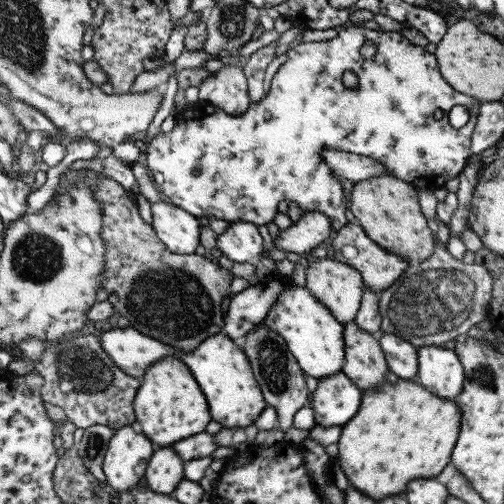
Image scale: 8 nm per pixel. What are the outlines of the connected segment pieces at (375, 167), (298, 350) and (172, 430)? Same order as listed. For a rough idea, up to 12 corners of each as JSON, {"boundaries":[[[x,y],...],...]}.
{"boundaries":[[[324,151],[336,178],[352,183],[391,172],[363,155]],[[291,283],[265,325],[304,374],[343,366],[343,326],[306,287]],[[161,356],[141,376],[135,427],[170,446],[205,430],[187,365]]]}

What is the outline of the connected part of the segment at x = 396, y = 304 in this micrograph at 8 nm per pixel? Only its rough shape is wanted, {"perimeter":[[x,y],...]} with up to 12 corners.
{"perimeter":[[437,243],[378,294],[380,332],[439,346],[487,320],[493,278]]}

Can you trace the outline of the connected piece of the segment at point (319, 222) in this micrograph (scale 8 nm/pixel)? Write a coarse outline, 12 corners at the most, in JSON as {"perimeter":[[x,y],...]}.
{"perimeter":[[303,210],[274,248],[302,256],[329,237],[329,218]]}

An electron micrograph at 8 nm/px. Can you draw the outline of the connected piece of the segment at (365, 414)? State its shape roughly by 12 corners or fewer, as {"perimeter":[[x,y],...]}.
{"perimeter":[[361,392],[335,459],[377,502],[451,462],[454,400]]}

